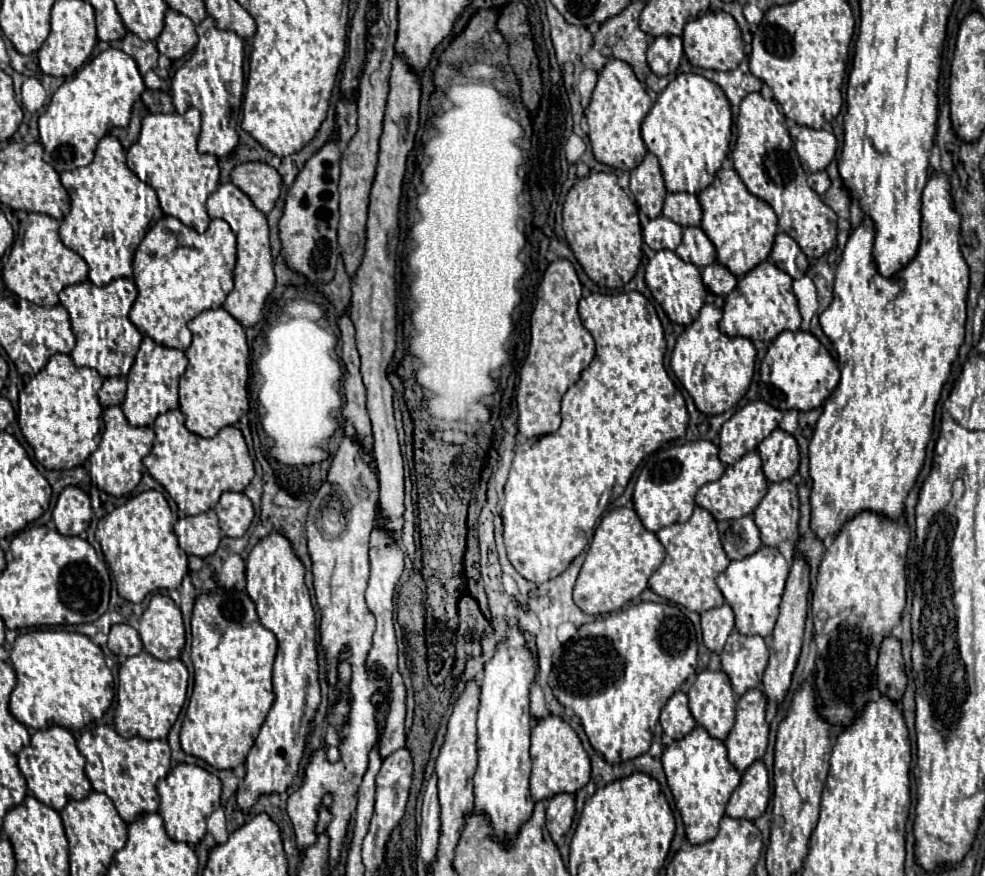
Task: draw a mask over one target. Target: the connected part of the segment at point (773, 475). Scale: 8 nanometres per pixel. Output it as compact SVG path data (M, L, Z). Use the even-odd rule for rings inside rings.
M782 429L770 433L770 437L758 445L758 453L762 457L762 471L772 483L792 479L800 467L798 443L790 433Z

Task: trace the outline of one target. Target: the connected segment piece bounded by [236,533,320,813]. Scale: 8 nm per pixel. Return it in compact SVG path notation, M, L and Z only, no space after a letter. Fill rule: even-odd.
M270 533L248 555L246 561L248 595L256 603L260 623L278 639L278 653L274 661L274 693L276 701L256 737L246 759L246 777L238 787L236 799L242 813L250 813L262 795L284 793L292 785L312 721L320 705L318 683L318 643L316 643L316 615L310 603L310 593L304 585L304 565L294 555L290 541L278 533Z

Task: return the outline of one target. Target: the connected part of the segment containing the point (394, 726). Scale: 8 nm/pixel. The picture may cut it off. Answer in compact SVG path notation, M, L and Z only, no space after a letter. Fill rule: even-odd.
M392 685L390 687L390 713L386 719L386 729L380 741L382 757L388 757L396 749L406 745L404 733L404 719L406 719L406 687Z

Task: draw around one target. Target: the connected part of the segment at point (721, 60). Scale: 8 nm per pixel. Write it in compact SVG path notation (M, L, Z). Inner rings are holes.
M710 11L704 17L690 21L684 27L682 39L684 39L684 53L686 53L688 61L702 69L732 71L744 59L744 49L742 49L744 43L740 37L740 29L738 29L734 17L730 17L728 13L722 13L722 11Z

